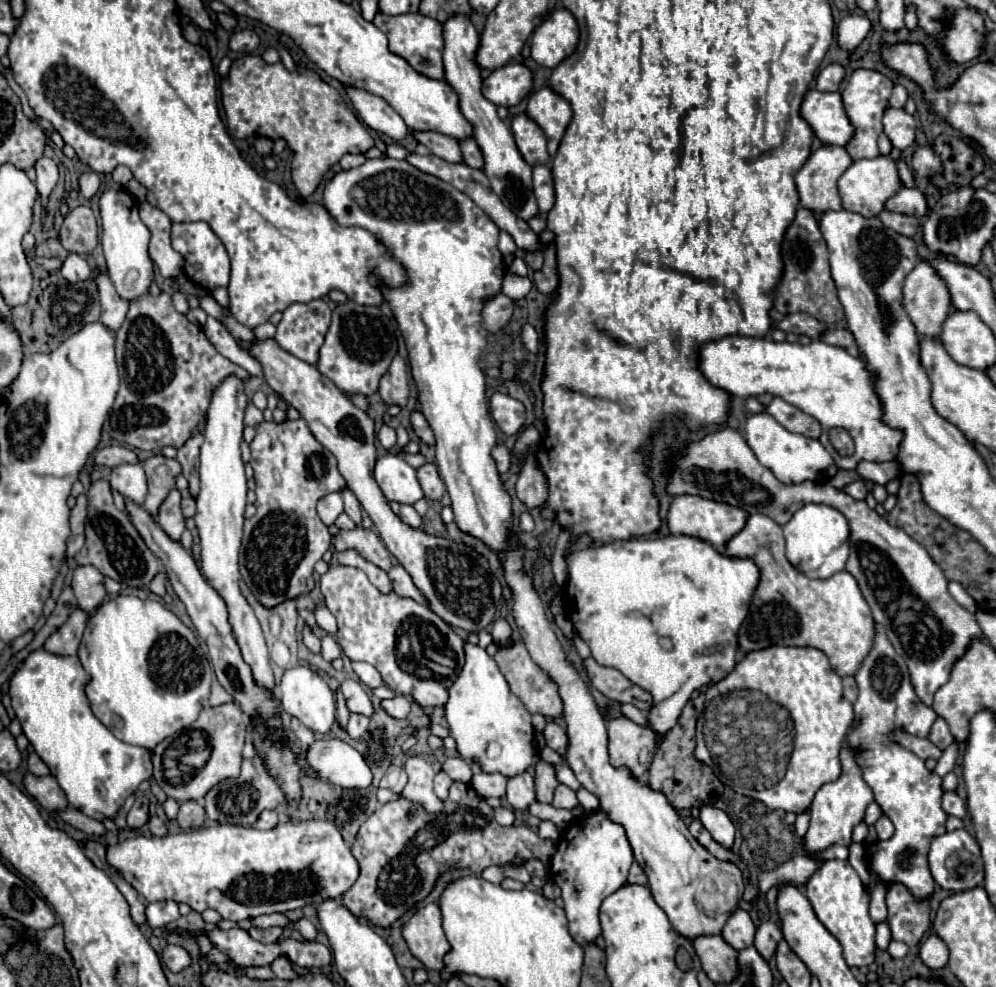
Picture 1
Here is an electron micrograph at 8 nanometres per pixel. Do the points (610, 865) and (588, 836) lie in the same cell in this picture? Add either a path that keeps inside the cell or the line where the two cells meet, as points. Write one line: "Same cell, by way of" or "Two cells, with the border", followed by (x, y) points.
Same cell, by way of (605, 845)

